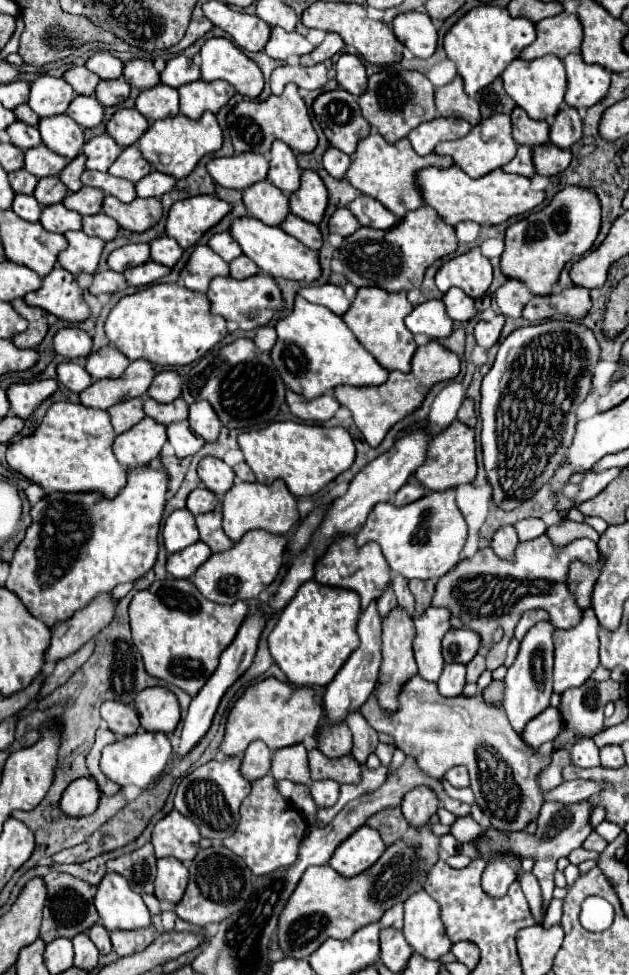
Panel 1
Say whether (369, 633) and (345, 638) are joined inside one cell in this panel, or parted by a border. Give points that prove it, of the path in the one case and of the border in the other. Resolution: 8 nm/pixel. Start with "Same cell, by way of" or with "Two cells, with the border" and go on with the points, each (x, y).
Two cells, with the border (326, 687), (360, 645), (360, 637), (358, 636), (356, 626), (361, 609)

